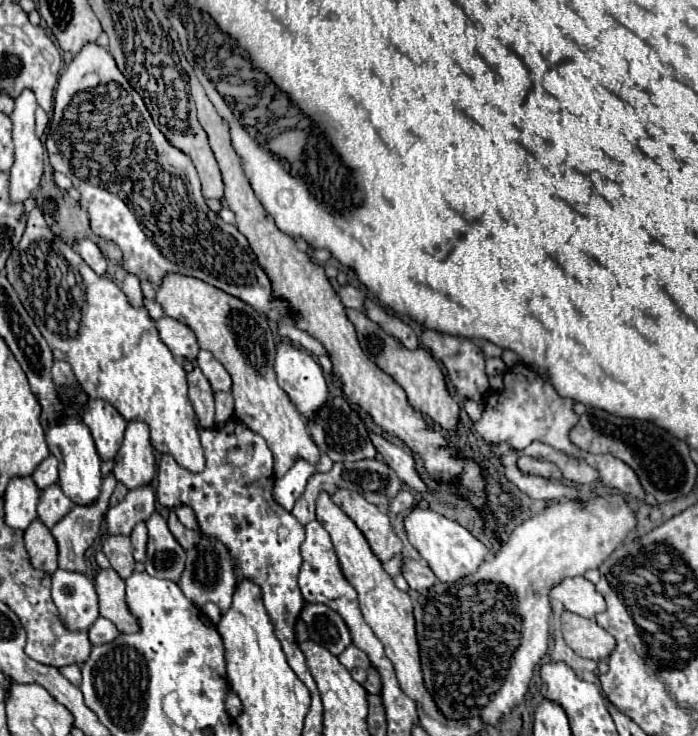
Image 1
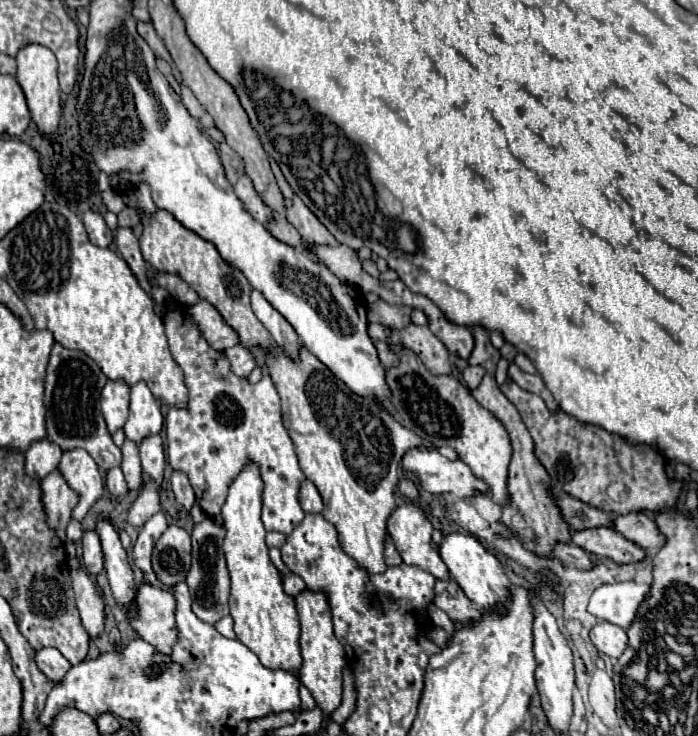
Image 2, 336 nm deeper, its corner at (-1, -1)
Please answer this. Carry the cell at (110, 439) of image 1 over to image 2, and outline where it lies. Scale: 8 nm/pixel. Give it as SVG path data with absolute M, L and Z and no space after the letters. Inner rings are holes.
M108 381L102 389L100 405L110 435L122 429L124 421L128 419L128 393L130 387L124 381Z

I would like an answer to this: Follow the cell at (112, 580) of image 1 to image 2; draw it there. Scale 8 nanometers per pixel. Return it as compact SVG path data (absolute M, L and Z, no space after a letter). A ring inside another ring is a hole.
M142 583L136 589L136 609L126 611L130 627L150 645L162 653L170 653L176 641L174 607L176 601L170 591Z

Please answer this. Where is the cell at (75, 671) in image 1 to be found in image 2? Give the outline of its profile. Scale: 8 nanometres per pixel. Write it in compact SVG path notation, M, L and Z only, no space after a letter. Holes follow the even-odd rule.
M40 649L40 651L36 651L36 665L54 683L60 681L64 677L64 673L72 667L58 649Z

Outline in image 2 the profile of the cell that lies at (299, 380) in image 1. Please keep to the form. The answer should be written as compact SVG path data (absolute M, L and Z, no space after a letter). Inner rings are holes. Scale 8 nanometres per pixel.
M252 291L252 311L256 313L258 321L270 331L274 345L284 349L284 353L288 353L288 357L296 357L296 353L300 349L300 339L298 339L296 331L258 291Z

